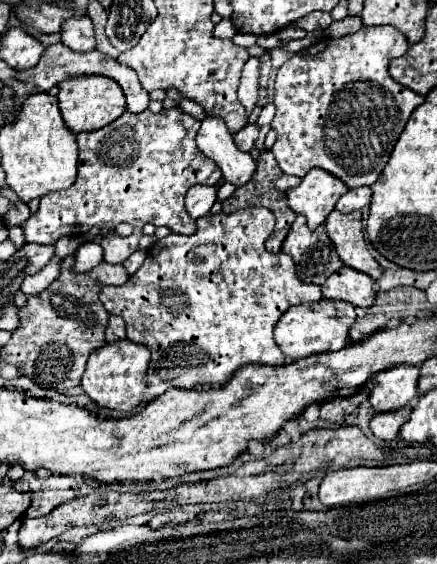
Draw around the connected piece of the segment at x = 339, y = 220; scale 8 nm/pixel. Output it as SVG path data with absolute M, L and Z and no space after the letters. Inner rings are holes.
M334 210L326 220L326 232L346 266L364 272L374 280L380 278L380 266L368 252L358 210L350 214L340 214L338 210Z

